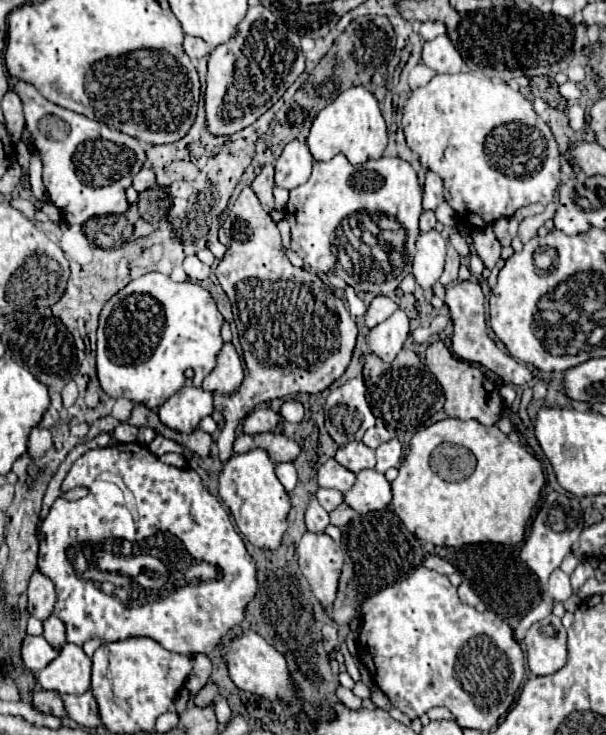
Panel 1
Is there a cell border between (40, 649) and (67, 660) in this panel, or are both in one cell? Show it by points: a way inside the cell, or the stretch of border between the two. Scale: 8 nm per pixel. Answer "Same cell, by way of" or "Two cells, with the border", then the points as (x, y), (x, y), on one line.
Two cells, with the border (35, 673), (36, 671), (41, 671), (46, 665), (54, 661), (60, 654), (61, 648)

